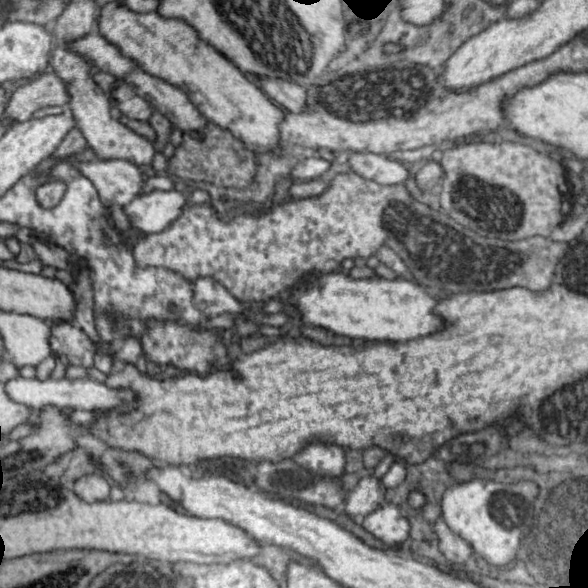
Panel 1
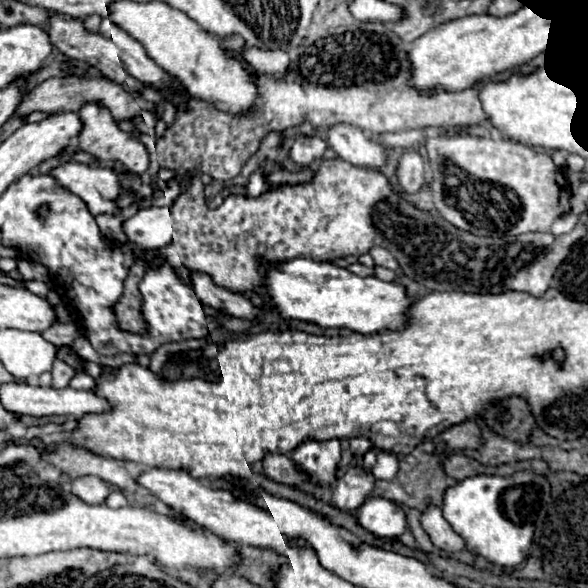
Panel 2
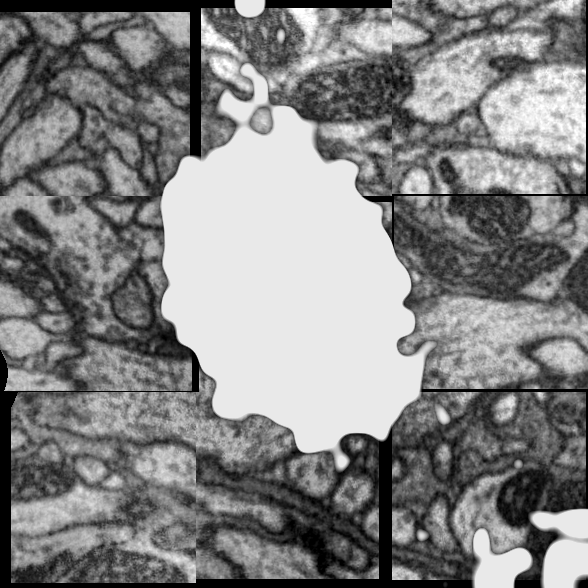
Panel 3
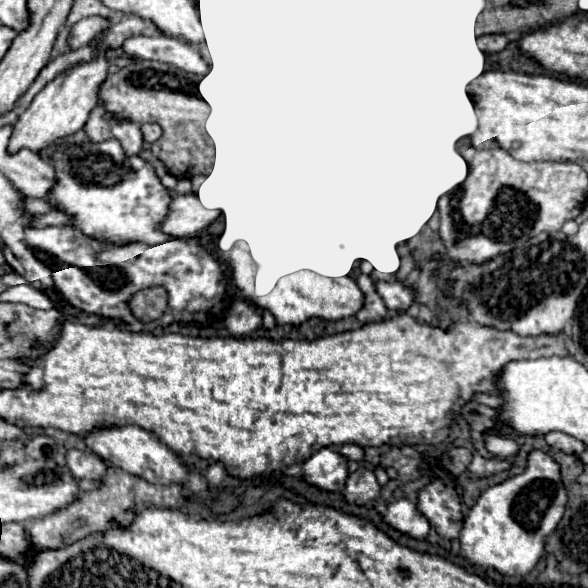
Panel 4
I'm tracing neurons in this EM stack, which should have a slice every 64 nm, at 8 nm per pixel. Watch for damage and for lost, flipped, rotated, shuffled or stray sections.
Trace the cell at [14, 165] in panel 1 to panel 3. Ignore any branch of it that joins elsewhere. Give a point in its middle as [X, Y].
[54, 123]

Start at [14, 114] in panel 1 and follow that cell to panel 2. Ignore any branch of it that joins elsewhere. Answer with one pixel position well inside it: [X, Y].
[56, 95]

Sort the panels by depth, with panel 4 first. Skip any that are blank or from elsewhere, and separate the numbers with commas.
4, 3, 2, 1

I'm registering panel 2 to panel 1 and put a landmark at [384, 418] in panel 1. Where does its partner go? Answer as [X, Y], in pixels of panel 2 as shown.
[373, 408]

